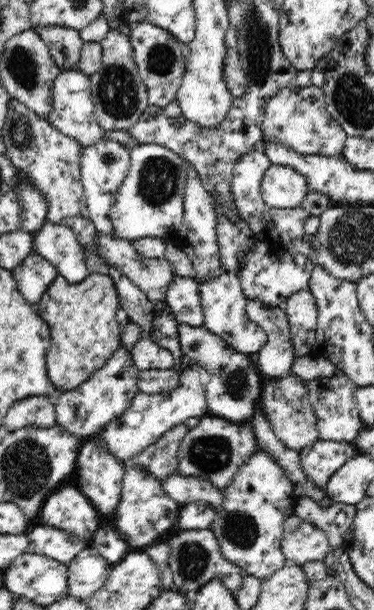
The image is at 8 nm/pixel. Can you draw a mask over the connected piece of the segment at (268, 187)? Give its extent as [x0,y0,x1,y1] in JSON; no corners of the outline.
[261,165,309,209]

